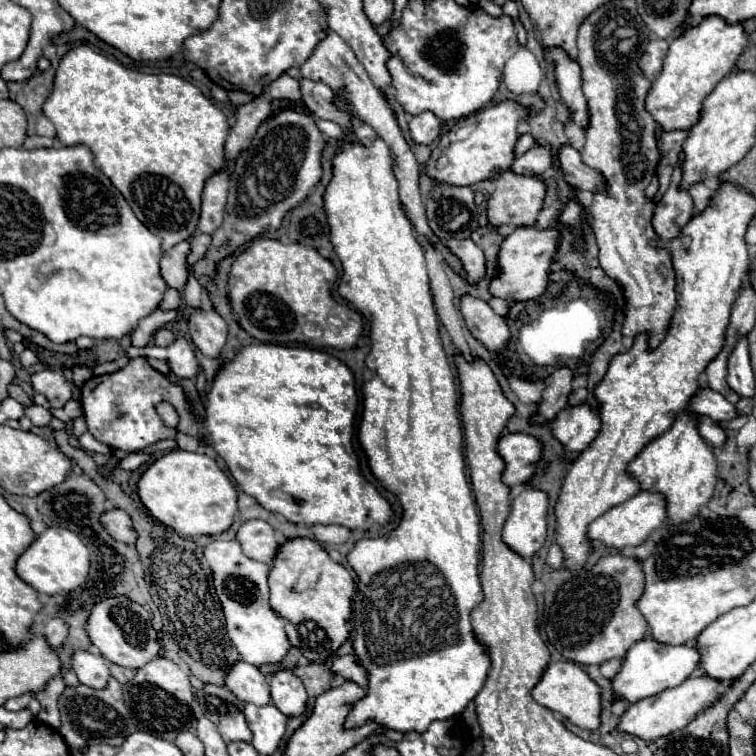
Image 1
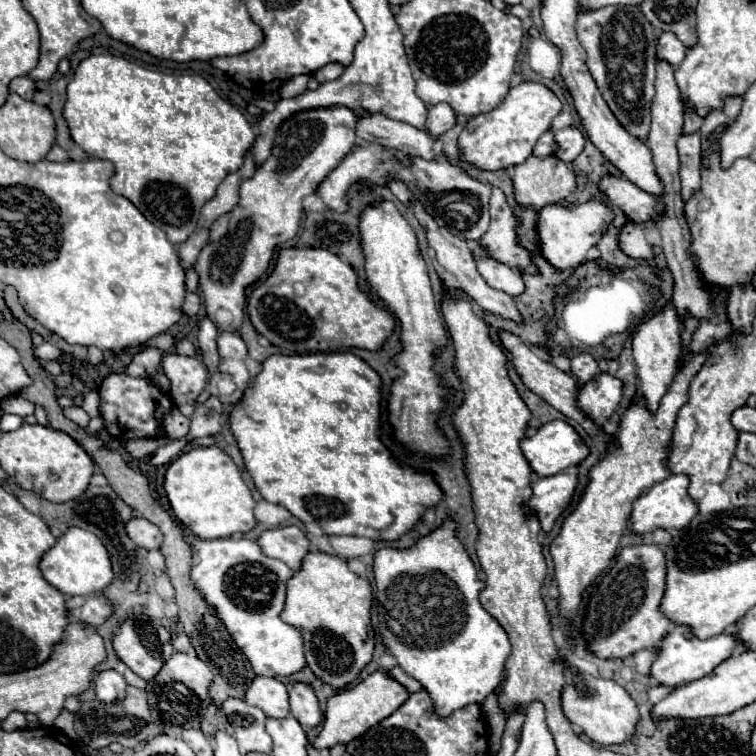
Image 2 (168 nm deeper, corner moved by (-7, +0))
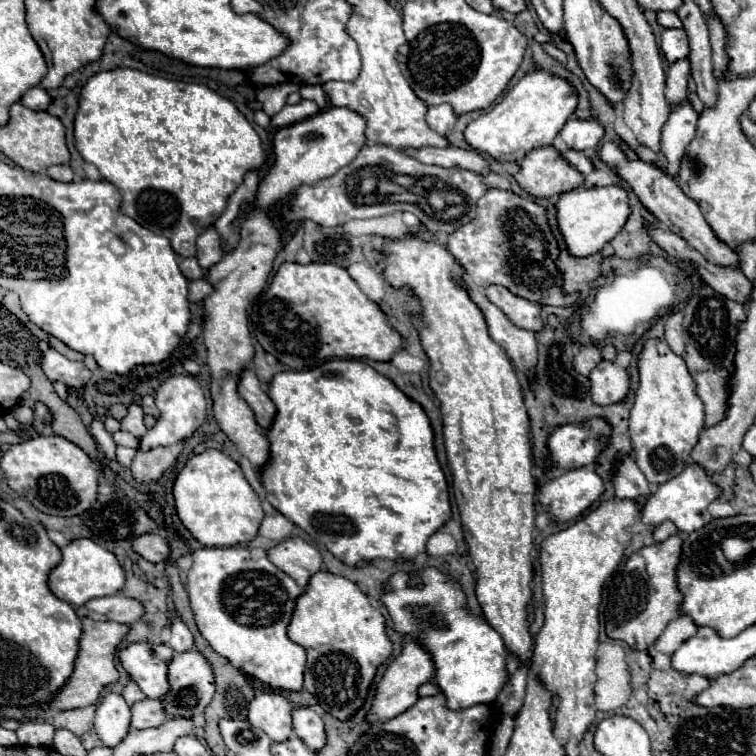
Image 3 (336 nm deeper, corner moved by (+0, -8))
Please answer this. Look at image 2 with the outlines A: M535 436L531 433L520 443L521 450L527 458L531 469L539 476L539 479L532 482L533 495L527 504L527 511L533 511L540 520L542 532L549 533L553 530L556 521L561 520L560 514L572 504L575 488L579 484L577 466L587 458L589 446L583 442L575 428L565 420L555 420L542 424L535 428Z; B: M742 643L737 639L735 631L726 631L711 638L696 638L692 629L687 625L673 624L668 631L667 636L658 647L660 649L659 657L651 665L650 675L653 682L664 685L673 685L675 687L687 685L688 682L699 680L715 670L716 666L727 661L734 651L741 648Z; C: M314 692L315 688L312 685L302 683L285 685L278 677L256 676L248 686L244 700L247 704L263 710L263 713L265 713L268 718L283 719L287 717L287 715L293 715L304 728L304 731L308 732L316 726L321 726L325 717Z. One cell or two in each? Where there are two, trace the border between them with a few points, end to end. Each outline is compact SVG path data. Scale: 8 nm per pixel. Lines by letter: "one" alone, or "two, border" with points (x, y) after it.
A: two, border (575, 468), (567, 468), (551, 475), (539, 477)
B: one
C: two, border (286, 685), (288, 700), (290, 714)

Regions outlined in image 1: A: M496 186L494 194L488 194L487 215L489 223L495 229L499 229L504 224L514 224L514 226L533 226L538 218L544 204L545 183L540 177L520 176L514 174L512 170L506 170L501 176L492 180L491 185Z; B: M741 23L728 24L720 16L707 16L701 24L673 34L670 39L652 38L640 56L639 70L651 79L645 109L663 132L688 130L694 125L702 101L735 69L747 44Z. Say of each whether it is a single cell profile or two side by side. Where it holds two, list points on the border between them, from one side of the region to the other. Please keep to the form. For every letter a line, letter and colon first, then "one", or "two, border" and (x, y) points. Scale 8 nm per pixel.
A: one
B: two, border (669, 39), (662, 67), (652, 79)

